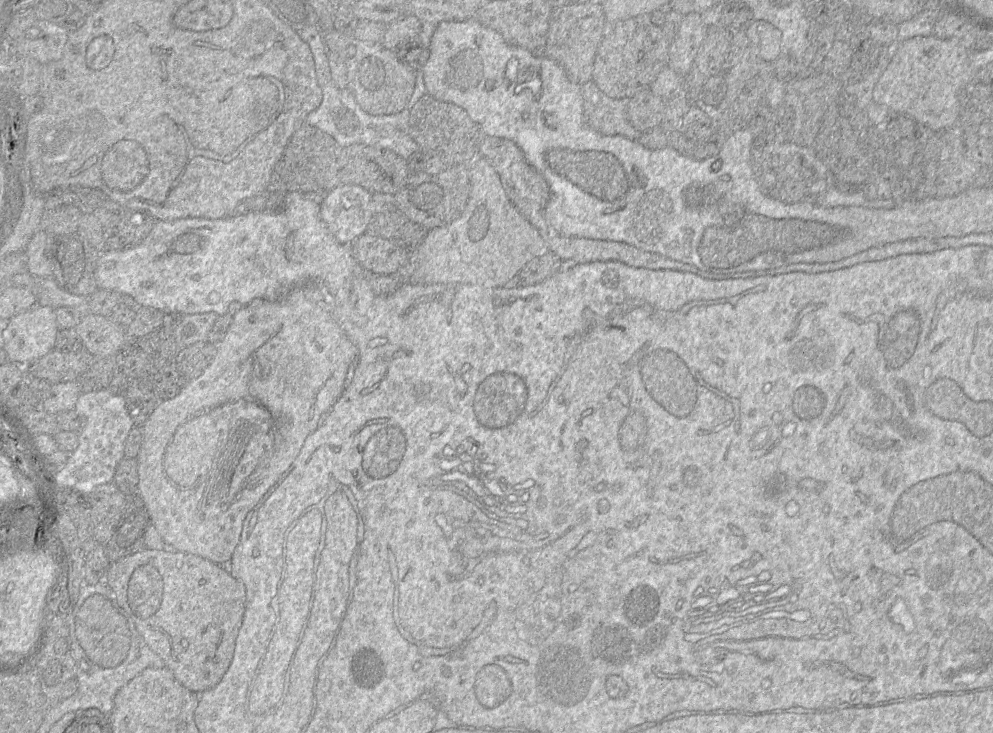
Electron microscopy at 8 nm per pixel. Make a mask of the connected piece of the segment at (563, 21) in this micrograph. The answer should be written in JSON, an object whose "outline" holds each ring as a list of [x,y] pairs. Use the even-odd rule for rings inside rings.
{"outline":[[[596,1],[554,8],[549,21],[545,56],[556,61],[573,82],[582,85],[592,79],[596,54],[607,27],[603,8]]]}

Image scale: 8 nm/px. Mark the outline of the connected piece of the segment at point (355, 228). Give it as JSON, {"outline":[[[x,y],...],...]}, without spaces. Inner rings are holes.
{"outline":[[[359,185],[337,187],[323,196],[320,218],[335,239],[351,245],[367,227],[377,212],[374,192]]]}

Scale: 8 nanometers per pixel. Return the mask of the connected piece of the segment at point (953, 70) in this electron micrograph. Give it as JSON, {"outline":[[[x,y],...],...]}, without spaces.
{"outline":[[[916,36],[901,42],[873,90],[873,101],[896,114],[908,114],[934,132],[958,128],[960,93],[974,75],[968,52],[959,39]]]}

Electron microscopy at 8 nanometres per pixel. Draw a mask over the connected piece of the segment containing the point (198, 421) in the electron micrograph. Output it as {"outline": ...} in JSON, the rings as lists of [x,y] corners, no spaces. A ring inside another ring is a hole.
{"outline":[[[302,283],[294,287],[290,293],[281,299],[255,299],[249,304],[243,305],[232,314],[232,321],[224,338],[218,343],[216,348],[216,355],[205,371],[196,379],[187,381],[179,390],[179,392],[171,399],[159,401],[154,411],[141,427],[142,441],[138,455],[136,457],[139,482],[137,486],[137,496],[139,500],[144,504],[150,519],[150,523],[155,526],[164,542],[167,545],[167,549],[174,549],[180,552],[185,552],[193,555],[203,557],[213,563],[220,564],[223,568],[231,573],[231,559],[236,549],[242,533],[243,523],[247,514],[260,502],[260,500],[271,490],[291,467],[297,455],[299,454],[303,443],[308,435],[310,435],[317,426],[321,423],[325,414],[328,412],[332,404],[338,399],[343,392],[349,379],[352,376],[355,364],[358,359],[358,349],[355,344],[348,338],[339,323],[333,316],[333,307],[328,302],[322,291],[319,290],[316,283]]]}

